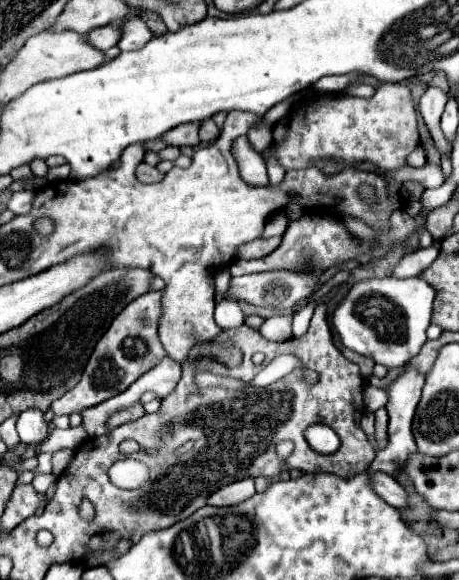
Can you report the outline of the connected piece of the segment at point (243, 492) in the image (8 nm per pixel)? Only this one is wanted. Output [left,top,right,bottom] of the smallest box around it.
[209,477,255,507]

